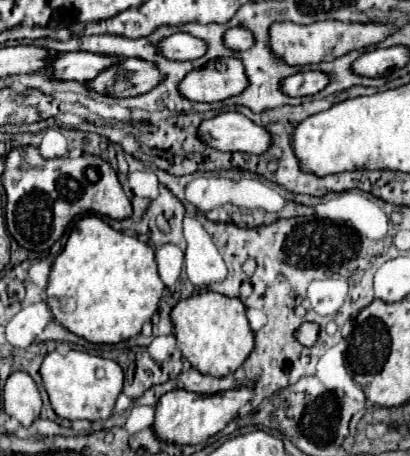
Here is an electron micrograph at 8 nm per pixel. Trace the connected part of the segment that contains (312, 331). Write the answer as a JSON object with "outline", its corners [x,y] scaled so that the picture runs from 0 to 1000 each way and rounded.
{"outline":[[[741,708],[727,730],[722,730],[722,743],[737,752],[737,757],[766,757],[771,743],[776,743],[776,717],[761,713],[761,708]]]}

